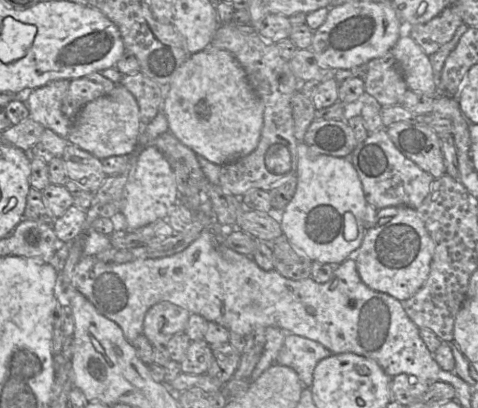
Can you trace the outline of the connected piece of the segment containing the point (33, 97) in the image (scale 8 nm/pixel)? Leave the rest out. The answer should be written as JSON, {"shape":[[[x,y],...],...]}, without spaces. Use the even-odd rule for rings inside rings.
{"shape":[[[59,79],[34,88],[28,92],[26,101],[29,117],[62,138],[68,136],[72,125],[61,110],[69,82],[69,79]]]}

